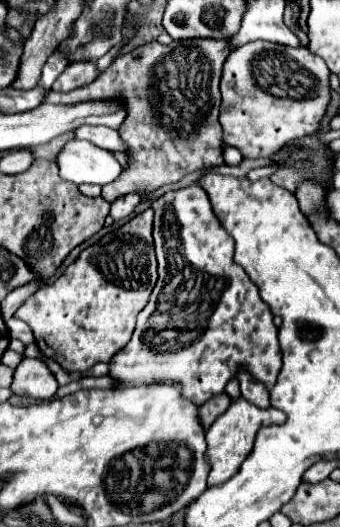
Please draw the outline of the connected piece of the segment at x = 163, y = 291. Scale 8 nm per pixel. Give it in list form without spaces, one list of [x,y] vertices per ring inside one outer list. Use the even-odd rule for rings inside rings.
[[[190,185],[190,187],[178,189],[178,191],[168,191],[168,193],[164,193],[162,197],[158,197],[152,203],[152,209],[154,209],[154,245],[156,245],[156,257],[158,257],[158,281],[156,281],[156,287],[154,287],[154,291],[150,295],[150,303],[140,311],[140,315],[136,319],[136,329],[132,333],[132,339],[126,343],[124,349],[120,349],[108,361],[108,367],[110,367],[108,369],[108,377],[114,379],[114,387],[112,389],[116,391],[116,389],[128,389],[128,387],[140,387],[140,385],[150,387],[150,385],[158,385],[158,383],[164,383],[164,381],[172,381],[180,389],[184,399],[188,399],[194,405],[202,405],[208,399],[212,399],[214,395],[220,395],[224,391],[226,383],[230,379],[234,379],[240,369],[250,373],[256,381],[264,383],[266,389],[272,389],[276,385],[276,377],[278,377],[280,367],[282,367],[282,351],[280,351],[280,343],[278,343],[278,327],[272,323],[272,311],[260,299],[258,287],[250,281],[250,277],[244,273],[244,269],[232,261],[234,239],[224,231],[224,227],[216,219],[214,211],[210,207],[206,191],[202,187],[198,187],[198,185]]]

